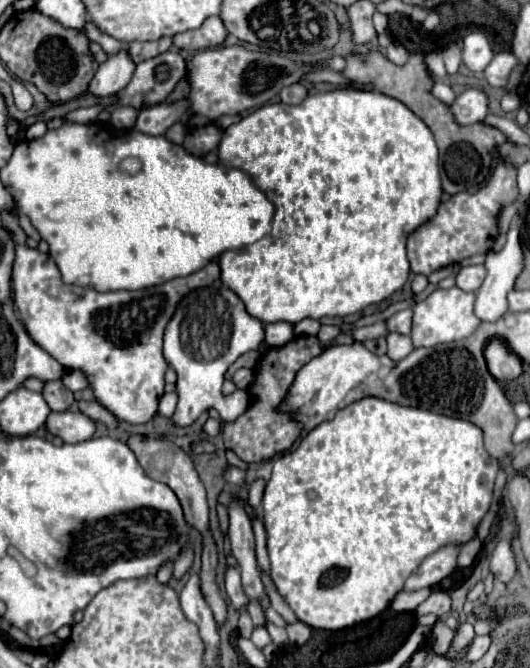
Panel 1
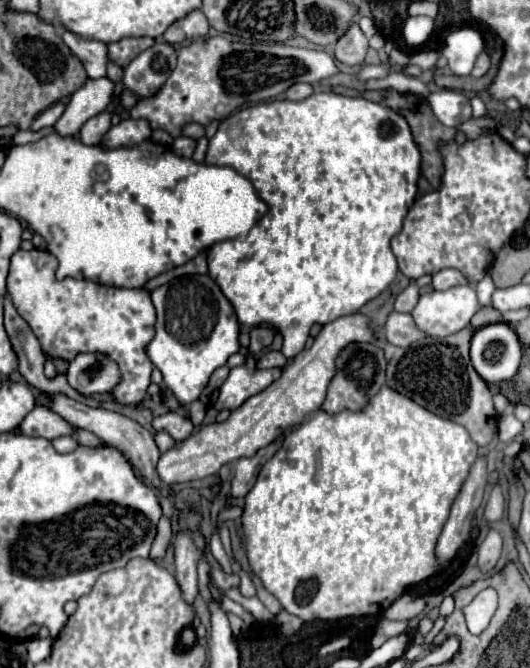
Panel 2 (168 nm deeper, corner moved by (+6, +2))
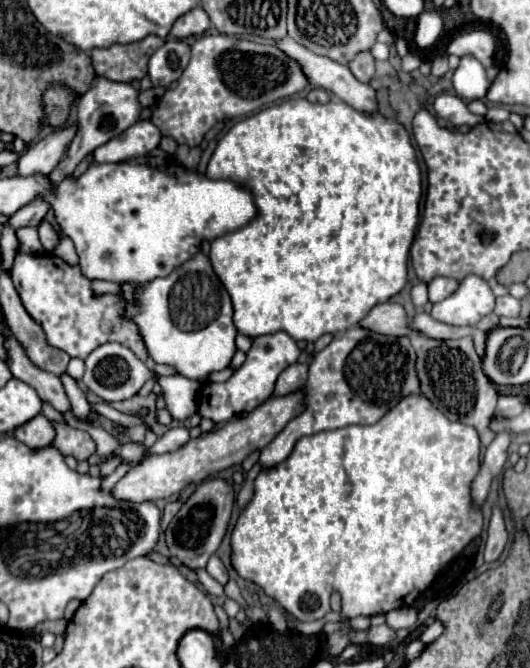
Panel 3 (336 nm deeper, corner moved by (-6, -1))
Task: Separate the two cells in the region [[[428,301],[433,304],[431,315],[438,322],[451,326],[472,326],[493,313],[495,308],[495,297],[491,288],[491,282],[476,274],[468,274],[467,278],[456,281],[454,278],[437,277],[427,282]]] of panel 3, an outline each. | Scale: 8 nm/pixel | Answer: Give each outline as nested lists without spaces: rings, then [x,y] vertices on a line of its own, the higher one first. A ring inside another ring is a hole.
[[[476,274],[459,281],[458,289],[448,298],[433,304],[431,315],[438,322],[451,326],[472,326],[493,313],[495,297],[491,282]]]
[[[437,277],[432,279],[431,282],[427,282],[427,284],[428,301],[431,304],[437,304],[458,289],[459,281],[454,280],[454,278]]]

